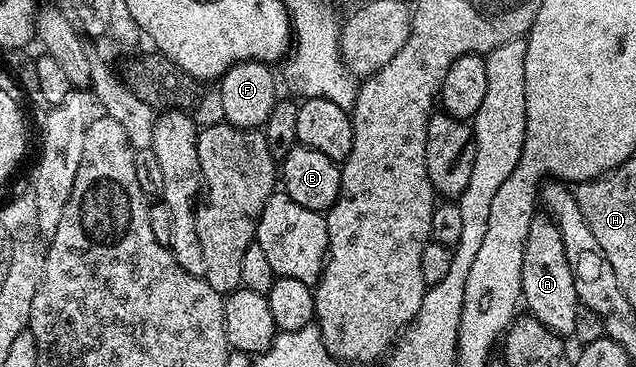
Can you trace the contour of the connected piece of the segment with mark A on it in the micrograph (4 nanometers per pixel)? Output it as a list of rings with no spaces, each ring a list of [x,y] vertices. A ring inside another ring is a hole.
[[[539,212],[526,223],[525,237],[521,242],[521,261],[522,301],[531,309],[528,310],[530,317],[541,320],[545,328],[549,328],[557,335],[574,335],[577,308],[580,305],[579,297],[573,284],[569,260],[565,260],[565,244],[561,242],[561,232],[554,217]]]

